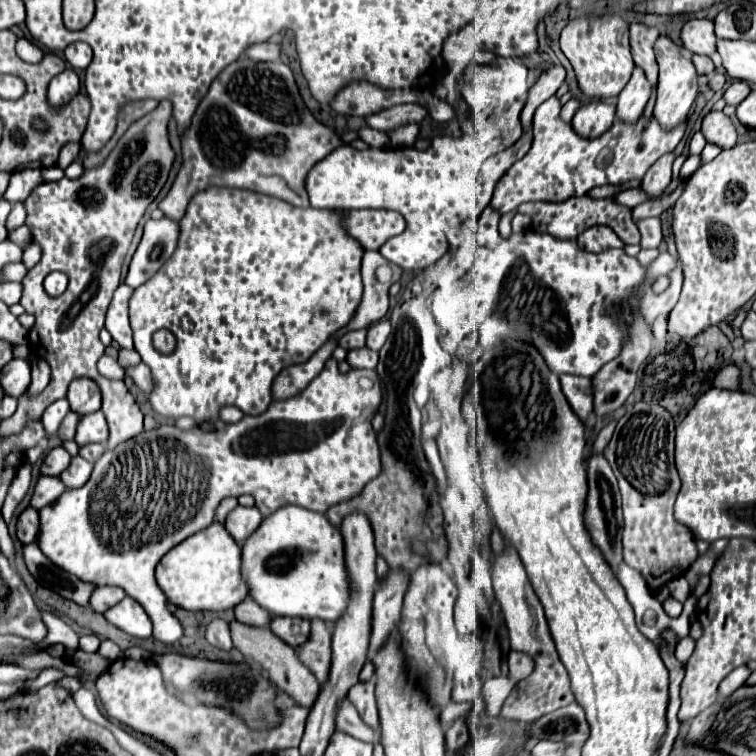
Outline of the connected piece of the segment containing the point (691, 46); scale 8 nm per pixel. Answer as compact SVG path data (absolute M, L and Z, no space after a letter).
M693 18L687 21L681 30L683 46L693 54L705 54L719 66L719 54L715 50L713 22L707 18Z

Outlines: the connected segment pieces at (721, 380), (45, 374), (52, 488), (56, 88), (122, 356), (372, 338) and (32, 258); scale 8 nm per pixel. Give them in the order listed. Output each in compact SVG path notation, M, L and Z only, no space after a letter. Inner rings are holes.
M725 366L719 370L713 382L715 388L727 388L727 390L737 390L739 388L739 368L735 366Z
M33 358L31 360L31 368L33 368L33 380L31 386L27 388L29 396L37 396L45 390L45 386L49 384L51 378L51 366L43 360L43 358Z
M41 476L35 486L33 498L31 498L31 506L41 510L43 506L53 504L65 490L67 488L65 488L65 484L61 484L59 476Z
M65 70L65 72L57 74L51 80L51 86L49 86L49 102L53 106L63 106L77 92L79 92L79 78L77 78L77 74L73 70Z
M119 350L119 364L125 366L135 366L141 362L141 356L137 354L137 350Z
M383 318L383 320L379 320L377 324L369 326L367 348L371 348L371 350L381 350L381 346L383 346L383 344L387 342L387 338L389 338L389 330L391 330L391 326L389 326L389 320L387 320L387 318Z
M31 242L31 244L25 248L23 264L25 264L27 268L33 268L39 260L41 260L41 246L35 246L35 242Z

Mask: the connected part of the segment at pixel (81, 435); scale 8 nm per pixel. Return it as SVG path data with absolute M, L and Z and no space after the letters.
M99 410L99 412L93 412L93 414L81 416L81 418L83 418L83 420L81 420L79 426L77 426L75 442L77 442L79 446L91 444L91 442L105 444L105 442L107 442L107 436L109 436L107 422L105 422L105 414Z

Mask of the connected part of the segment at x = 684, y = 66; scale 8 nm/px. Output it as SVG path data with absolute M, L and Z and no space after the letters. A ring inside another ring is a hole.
M659 36L659 40L655 42L655 54L659 64L659 84L657 84L657 100L653 116L657 118L663 130L673 130L675 126L687 120L693 100L697 98L697 72L691 62L691 54L685 52L685 48L671 42L667 36Z

